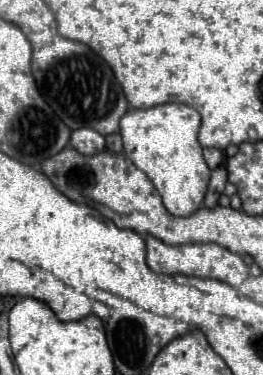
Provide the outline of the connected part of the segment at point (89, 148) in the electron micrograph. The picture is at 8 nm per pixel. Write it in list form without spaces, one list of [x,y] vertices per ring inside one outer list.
[[[77,128],[71,132],[69,142],[81,154],[97,154],[105,150],[105,138],[93,128]]]

